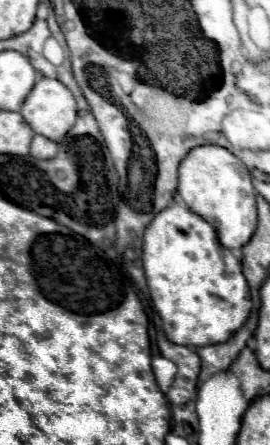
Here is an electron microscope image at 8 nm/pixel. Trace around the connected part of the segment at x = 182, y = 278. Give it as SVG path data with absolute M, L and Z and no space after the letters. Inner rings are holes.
M174 201L158 215L154 215L150 225L144 229L142 263L144 263L144 273L146 273L152 303L158 315L162 317L162 329L172 343L184 347L204 347L206 343L210 345L224 343L248 319L252 301L250 301L248 283L242 275L240 261L232 255L230 249L226 249L220 243L214 227L208 221L204 221L200 215L192 213L186 205Z

